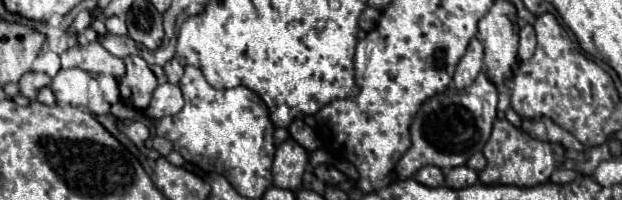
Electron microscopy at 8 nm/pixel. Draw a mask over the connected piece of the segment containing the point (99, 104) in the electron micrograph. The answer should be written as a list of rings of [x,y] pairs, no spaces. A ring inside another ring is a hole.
[[[75,67],[59,69],[59,73],[51,81],[55,99],[57,99],[57,103],[69,103],[75,107],[83,107],[95,117],[107,115],[111,105],[103,97],[99,97],[99,101],[97,101],[89,95],[89,79],[91,79],[91,73],[87,73],[83,69],[75,69]]]

